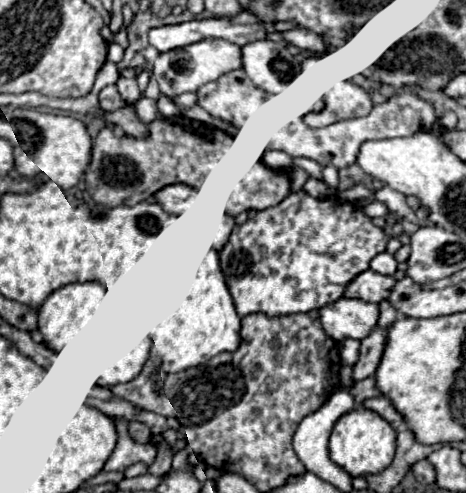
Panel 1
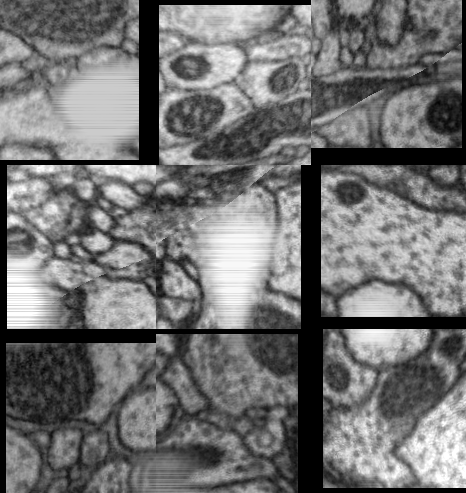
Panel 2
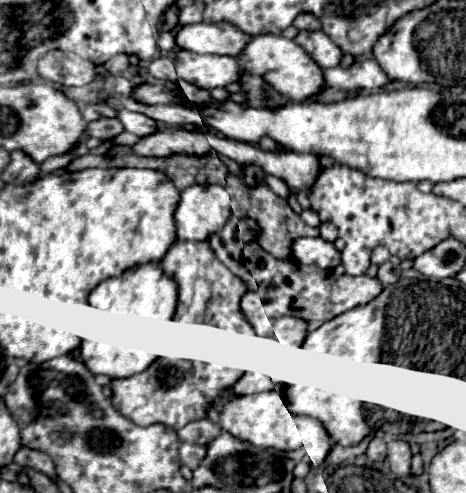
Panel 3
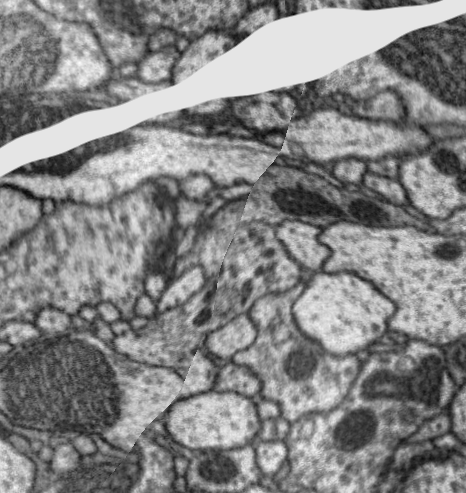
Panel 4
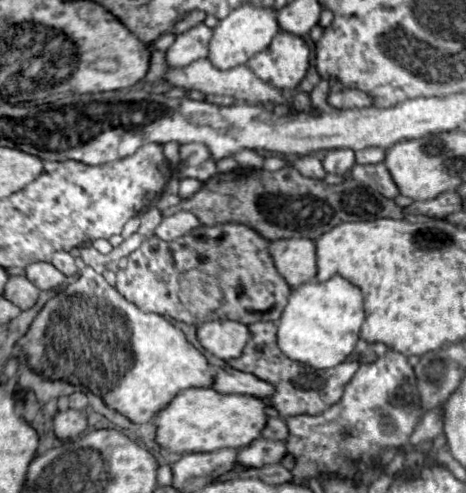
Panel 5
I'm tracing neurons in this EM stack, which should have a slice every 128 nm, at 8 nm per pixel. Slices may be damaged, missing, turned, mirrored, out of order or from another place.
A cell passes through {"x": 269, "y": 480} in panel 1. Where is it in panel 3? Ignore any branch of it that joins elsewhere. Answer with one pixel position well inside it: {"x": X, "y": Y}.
{"x": 177, "y": 388}

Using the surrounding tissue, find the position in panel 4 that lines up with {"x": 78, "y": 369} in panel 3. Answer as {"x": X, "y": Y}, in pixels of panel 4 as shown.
{"x": 389, "y": 350}

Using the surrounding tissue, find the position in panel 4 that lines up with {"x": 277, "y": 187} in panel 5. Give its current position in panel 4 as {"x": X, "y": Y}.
{"x": 295, "y": 184}

